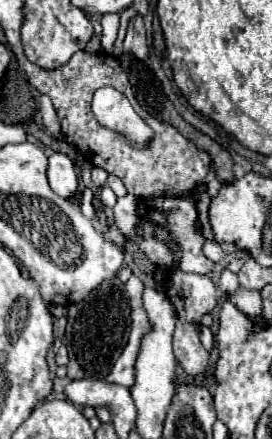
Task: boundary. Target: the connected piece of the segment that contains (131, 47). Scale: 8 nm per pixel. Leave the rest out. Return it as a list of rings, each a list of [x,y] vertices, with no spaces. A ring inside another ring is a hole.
[[[142,16],[132,18],[128,32],[126,32],[126,38],[124,38],[124,52],[134,54],[138,60],[148,60],[148,44],[146,44]]]

